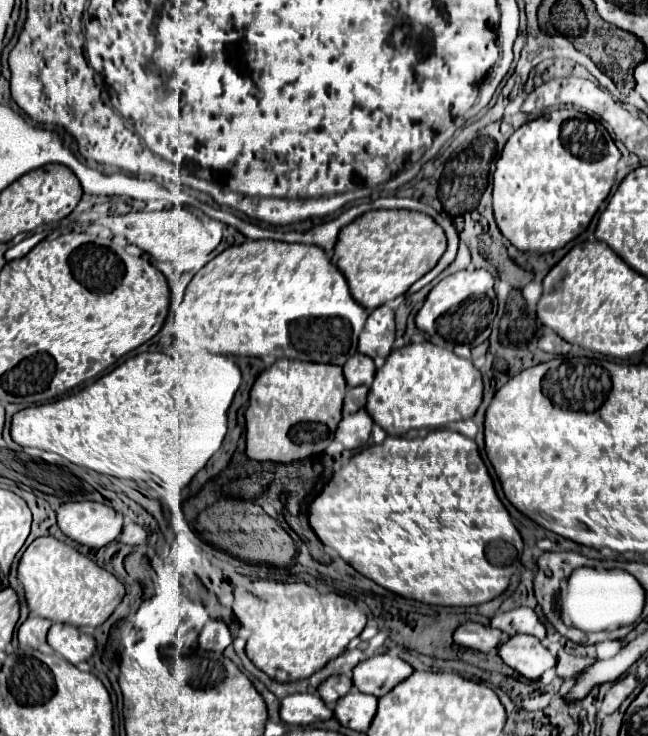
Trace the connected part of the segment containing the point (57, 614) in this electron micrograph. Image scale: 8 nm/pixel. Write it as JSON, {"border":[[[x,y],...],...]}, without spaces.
{"border":[[[52,536],[36,538],[26,548],[18,564],[18,580],[24,586],[32,614],[78,628],[102,626],[124,598],[124,584],[116,576]]]}

